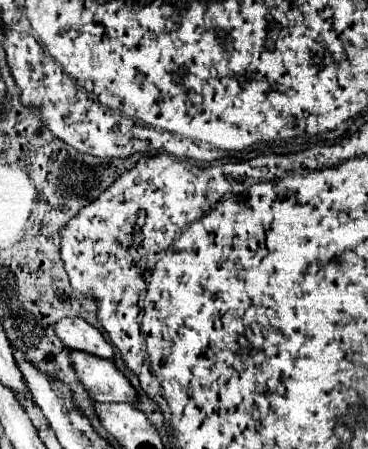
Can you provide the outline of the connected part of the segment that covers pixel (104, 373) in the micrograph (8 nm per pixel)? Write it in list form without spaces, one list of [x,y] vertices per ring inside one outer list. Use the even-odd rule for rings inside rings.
[[[75,349],[69,351],[69,359],[91,399],[101,403],[107,401],[135,405],[137,393],[125,375],[113,365],[113,361]]]

